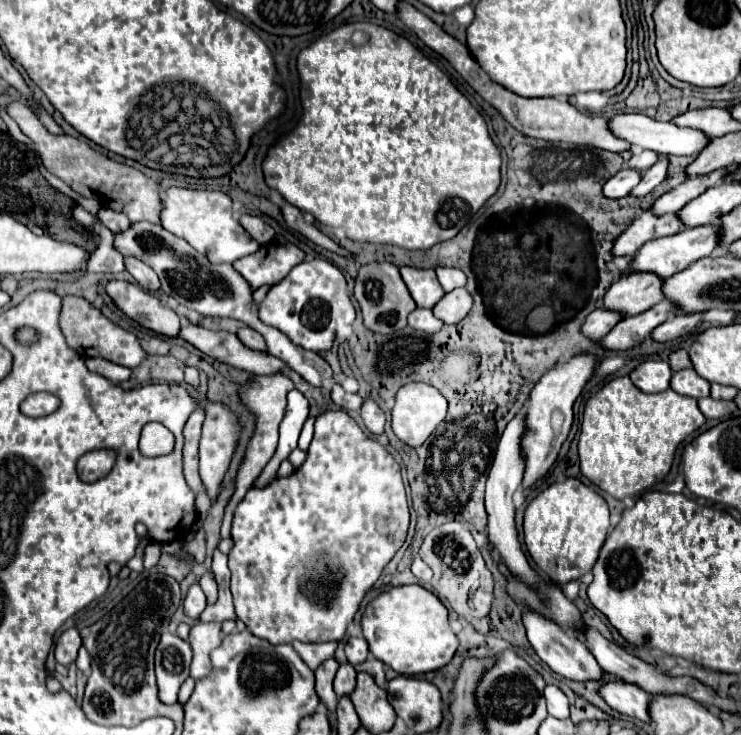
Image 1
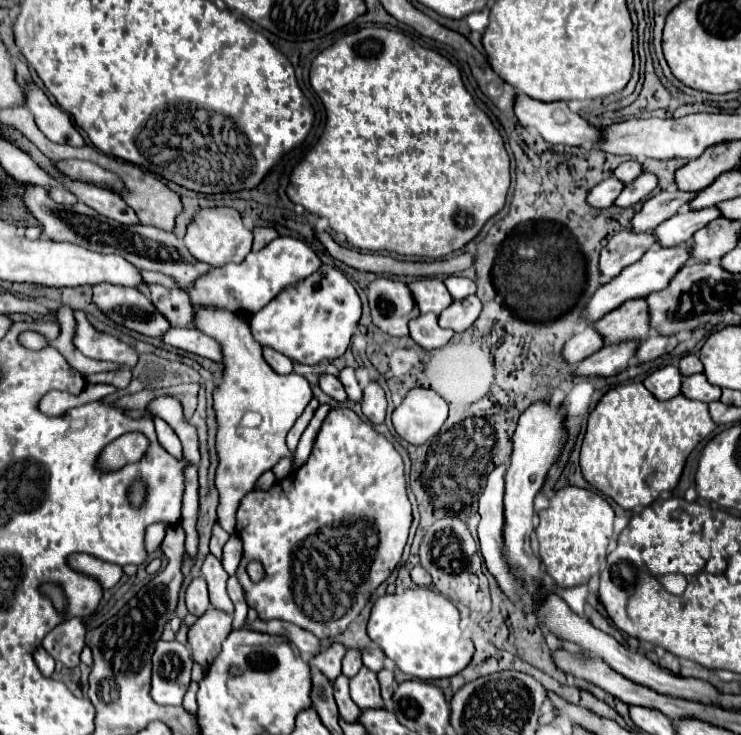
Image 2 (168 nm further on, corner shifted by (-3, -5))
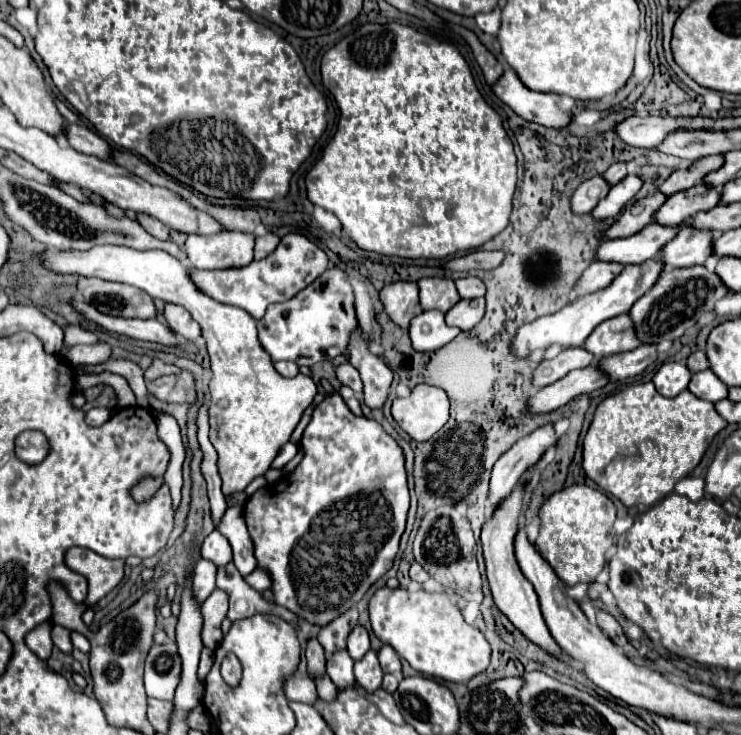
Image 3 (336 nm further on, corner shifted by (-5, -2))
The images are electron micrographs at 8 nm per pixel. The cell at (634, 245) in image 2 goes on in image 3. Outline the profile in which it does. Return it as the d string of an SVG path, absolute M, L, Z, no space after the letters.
M592 262L584 270L582 278L574 284L574 294L586 296L610 286L610 282L622 272L622 268L624 268L622 264L614 264L614 262Z

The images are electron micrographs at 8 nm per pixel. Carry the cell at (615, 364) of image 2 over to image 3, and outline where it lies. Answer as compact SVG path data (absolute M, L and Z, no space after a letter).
M590 364L588 368L580 368L570 372L566 378L542 388L536 392L536 396L532 394L528 398L528 414L546 414L546 412L554 412L562 406L566 406L570 400L590 394L598 388L604 388L608 384L606 374L596 370L594 364Z

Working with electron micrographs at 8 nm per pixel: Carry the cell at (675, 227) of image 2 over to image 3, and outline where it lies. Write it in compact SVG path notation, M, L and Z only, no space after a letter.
M650 224L640 230L640 234L628 236L628 238L616 238L616 240L606 240L598 246L596 258L600 262L618 262L622 266L628 264L640 264L650 258L654 258L670 238L676 236L680 228L672 226L658 226Z

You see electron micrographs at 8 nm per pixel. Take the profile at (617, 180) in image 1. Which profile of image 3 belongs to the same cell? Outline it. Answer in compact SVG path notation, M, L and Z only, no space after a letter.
M594 176L584 180L572 194L572 212L574 214L588 214L594 210L594 206L608 194L610 186L606 186L602 176Z

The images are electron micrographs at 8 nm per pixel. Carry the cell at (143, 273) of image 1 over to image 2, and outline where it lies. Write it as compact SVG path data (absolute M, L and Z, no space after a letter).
M150 283L150 297L156 309L170 321L172 327L188 327L192 321L190 297L180 289L168 289L158 283Z

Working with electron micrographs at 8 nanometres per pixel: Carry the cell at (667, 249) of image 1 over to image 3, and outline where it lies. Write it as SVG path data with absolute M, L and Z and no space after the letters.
M652 258L652 260L646 260L642 264L632 264L632 266L626 266L622 270L622 274L604 290L598 290L594 294L588 294L588 296L582 296L578 298L574 304L568 304L564 306L562 310L550 314L550 316L544 316L544 318L538 318L530 324L524 324L516 330L516 334L512 336L510 340L510 352L516 356L516 358L528 358L530 352L534 350L546 350L554 344L562 346L562 348L570 348L570 346L582 346L582 342L590 336L590 332L604 320L610 320L614 316L620 316L620 314L626 314L630 310L630 306L642 296L646 294L654 282L658 280L660 276L660 270L662 270L662 262Z

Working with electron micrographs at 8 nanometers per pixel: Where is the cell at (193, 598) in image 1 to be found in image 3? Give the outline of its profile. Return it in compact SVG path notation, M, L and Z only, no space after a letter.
M206 558L198 560L198 564L194 568L192 590L200 602L204 602L208 598L208 594L212 594L212 590L216 588L216 572L218 572L218 568L214 566L214 562L210 562Z

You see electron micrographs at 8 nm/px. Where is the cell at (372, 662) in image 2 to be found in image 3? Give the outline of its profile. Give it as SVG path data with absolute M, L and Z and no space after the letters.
M384 644L378 652L378 658L380 658L380 666L384 672L390 672L394 676L400 676L402 678L402 664L400 664L400 656L394 652L392 646Z

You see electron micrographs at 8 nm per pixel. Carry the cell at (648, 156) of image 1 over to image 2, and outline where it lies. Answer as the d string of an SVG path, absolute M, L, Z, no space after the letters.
M626 161L626 163L622 163L622 165L618 165L618 169L614 171L614 177L616 179L620 179L622 183L632 183L640 173L642 173L644 169L642 169L642 165L638 163L638 161Z

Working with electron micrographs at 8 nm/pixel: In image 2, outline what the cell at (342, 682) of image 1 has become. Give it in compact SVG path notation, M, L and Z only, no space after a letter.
M348 649L348 651L346 651L346 657L344 657L344 661L342 661L342 673L344 673L346 677L354 677L354 675L360 671L360 667L362 667L360 651Z

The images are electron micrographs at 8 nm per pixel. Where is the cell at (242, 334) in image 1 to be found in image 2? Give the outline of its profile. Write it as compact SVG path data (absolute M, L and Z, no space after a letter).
M262 347L262 355L266 359L266 363L276 371L276 373L292 373L292 361L288 357L284 357L282 353L276 353L274 349Z

